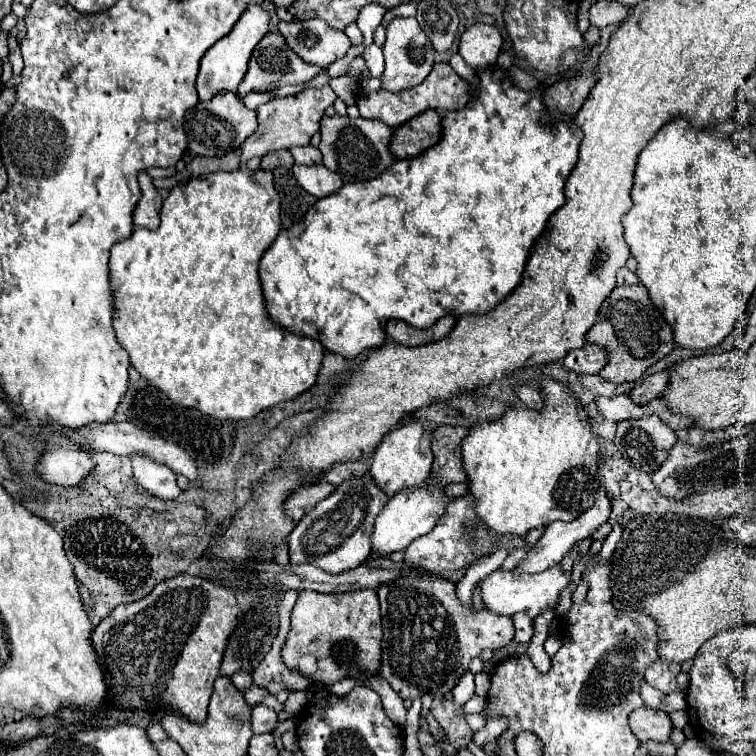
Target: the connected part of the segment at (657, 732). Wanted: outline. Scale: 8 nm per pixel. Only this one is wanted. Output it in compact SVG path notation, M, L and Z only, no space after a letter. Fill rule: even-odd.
M642 706L630 714L630 728L640 742L646 742L646 740L668 742L674 726L666 712Z

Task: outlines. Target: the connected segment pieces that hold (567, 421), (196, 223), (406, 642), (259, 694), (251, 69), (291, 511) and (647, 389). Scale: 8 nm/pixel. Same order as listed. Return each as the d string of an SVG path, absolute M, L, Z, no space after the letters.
M544 378L542 382L542 392L544 392L544 412L536 412L536 410L518 410L516 406L506 410L504 418L498 418L498 422L480 422L476 426L472 426L470 434L464 438L462 442L462 464L464 464L464 472L468 476L468 490L470 494L476 498L476 514L478 518L484 522L484 526L500 536L504 534L512 534L512 536L526 536L532 528L540 528L546 524L552 524L556 520L562 522L572 522L574 518L578 518L584 510L588 510L588 506L592 506L592 494L598 490L600 480L598 480L598 452L600 452L600 438L590 430L590 426L580 420L580 412L582 408L574 402L574 398L570 396L568 386L556 382L556 380L548 380Z
M238 168L234 172L214 172L206 174L200 178L190 180L186 186L176 186L170 190L170 196L164 200L162 206L162 222L158 230L148 230L148 228L134 228L134 234L126 242L118 242L116 248L112 248L110 256L110 288L114 296L114 330L116 330L116 340L118 344L128 352L132 366L140 372L148 384L164 392L174 404L184 406L184 408L194 408L200 410L206 416L218 418L218 420L246 420L254 418L258 412L278 404L296 398L298 394L306 392L318 376L322 358L324 358L324 348L316 340L310 340L306 336L296 336L292 332L282 330L276 326L264 308L264 296L262 296L262 286L258 278L258 262L266 248L274 242L278 236L278 222L280 222L280 196L274 188L272 172L270 170L248 170L248 168Z
M412 576L400 578L400 582L392 582L390 586L380 586L376 592L382 608L382 670L380 676L388 680L394 692L400 698L420 698L424 694L432 694L434 698L442 698L448 694L462 674L468 672L468 664L482 654L482 650L498 650L506 646L514 638L512 616L500 616L486 606L476 610L474 606L464 606L456 598L456 584L438 576Z
M252 686L250 690L244 692L244 696L246 696L246 704L248 704L248 706L258 706L258 704L262 704L262 698L264 698L266 694L268 694L268 692L266 692L264 688Z
M278 32L274 34L266 34L258 48L254 50L250 64L248 64L248 72L244 76L244 80L238 86L238 96L246 96L250 92L264 92L264 90L272 90L272 88L280 88L286 84L304 84L308 80L312 80L314 76L318 76L322 72L322 68L316 68L312 64L302 62L296 54L292 54L292 50L288 50L284 38L280 38Z
M314 484L310 488L300 488L290 494L284 502L284 512L294 520L300 522L320 500L330 496L336 490L334 484Z
M658 372L658 374L648 376L644 382L640 382L638 386L634 386L634 390L630 392L632 402L636 402L636 404L648 404L650 400L658 398L664 392L666 380L668 380L668 372Z

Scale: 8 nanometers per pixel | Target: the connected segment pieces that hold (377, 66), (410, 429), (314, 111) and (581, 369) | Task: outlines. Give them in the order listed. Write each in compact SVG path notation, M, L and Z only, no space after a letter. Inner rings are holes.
M368 44L364 48L362 58L366 60L366 68L368 68L368 76L370 78L378 78L384 72L384 56L382 56L382 48L376 44Z
M408 422L400 428L390 430L380 446L376 448L372 456L372 466L370 466L370 476L376 480L380 490L388 496L394 496L400 490L406 488L418 488L424 486L428 476L430 476L430 466L432 466L432 450L430 450L430 432L424 432L422 424L418 422Z
M330 86L322 88L306 88L296 96L286 96L286 98L276 98L264 106L258 108L258 128L256 132L244 140L240 146L240 164L244 166L250 158L254 156L266 156L268 152L276 152L282 148L292 148L292 146L306 146L310 144L310 138L318 132L320 120L324 116L324 110L334 104L336 92Z
M584 346L578 350L572 350L564 358L564 368L572 370L576 374L598 374L598 370L606 364L606 354L604 348L600 346Z

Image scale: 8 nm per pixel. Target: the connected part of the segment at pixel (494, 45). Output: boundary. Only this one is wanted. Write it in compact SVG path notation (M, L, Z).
M476 22L470 28L466 28L464 34L460 36L458 54L478 74L486 66L492 66L496 62L500 46L502 46L502 36L498 28Z

